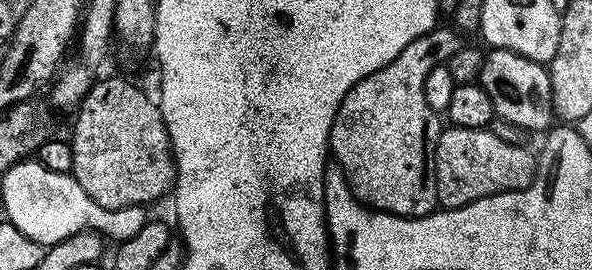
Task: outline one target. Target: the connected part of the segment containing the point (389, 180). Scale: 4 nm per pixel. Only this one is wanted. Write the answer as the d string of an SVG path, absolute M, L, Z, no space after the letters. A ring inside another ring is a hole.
M435 25L433 30L424 32L424 36L416 36L416 40L412 40L396 60L372 72L372 76L364 76L364 80L344 96L336 112L336 120L332 120L329 153L346 173L350 193L372 210L401 218L423 218L439 209L434 153L444 122L439 111L433 110L424 96L424 80L428 80L428 72L432 72L432 68L449 63L451 56L464 45L463 35L453 25L442 25Z

